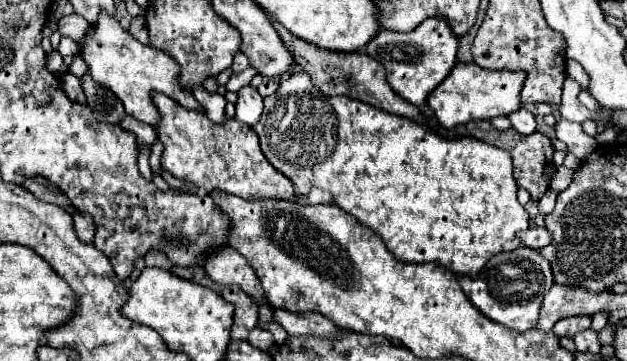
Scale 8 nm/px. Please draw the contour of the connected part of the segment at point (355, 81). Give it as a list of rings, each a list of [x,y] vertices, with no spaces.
[[[274,25],[276,31],[280,33],[280,39],[282,43],[286,45],[286,49],[290,53],[294,53],[294,63],[300,65],[310,77],[312,77],[312,83],[328,93],[328,95],[346,95],[346,97],[354,97],[358,101],[366,101],[378,109],[384,109],[384,111],[390,111],[390,113],[396,113],[396,115],[404,115],[416,123],[428,123],[424,121],[422,113],[418,111],[416,105],[410,105],[406,99],[398,97],[390,85],[386,83],[386,73],[382,69],[382,65],[378,65],[372,57],[368,57],[364,51],[356,51],[356,53],[344,53],[344,51],[326,51],[326,49],[320,49],[316,45],[310,45],[298,37],[294,37],[288,29],[282,29],[282,25]]]

